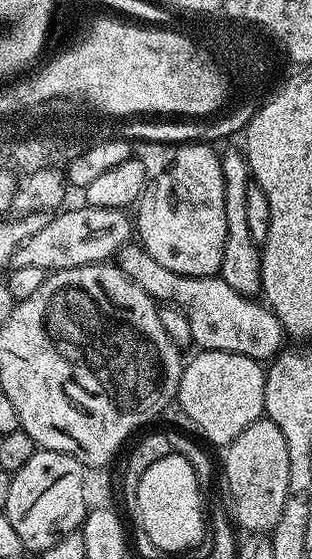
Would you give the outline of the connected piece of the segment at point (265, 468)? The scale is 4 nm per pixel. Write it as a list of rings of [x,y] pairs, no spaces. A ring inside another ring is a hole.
[[[261,418],[226,445],[225,452],[223,476],[227,479],[227,496],[231,499],[230,519],[244,533],[270,533],[281,518],[289,492],[289,449],[285,447],[285,437],[273,421]]]

